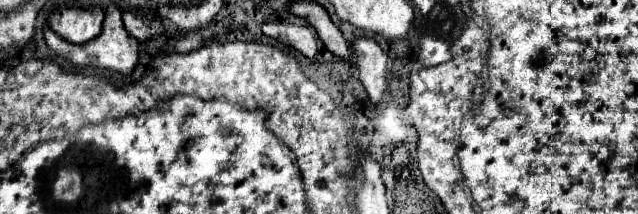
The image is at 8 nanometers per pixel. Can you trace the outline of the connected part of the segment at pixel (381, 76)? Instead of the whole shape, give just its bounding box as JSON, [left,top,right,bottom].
[352,38,388,104]

